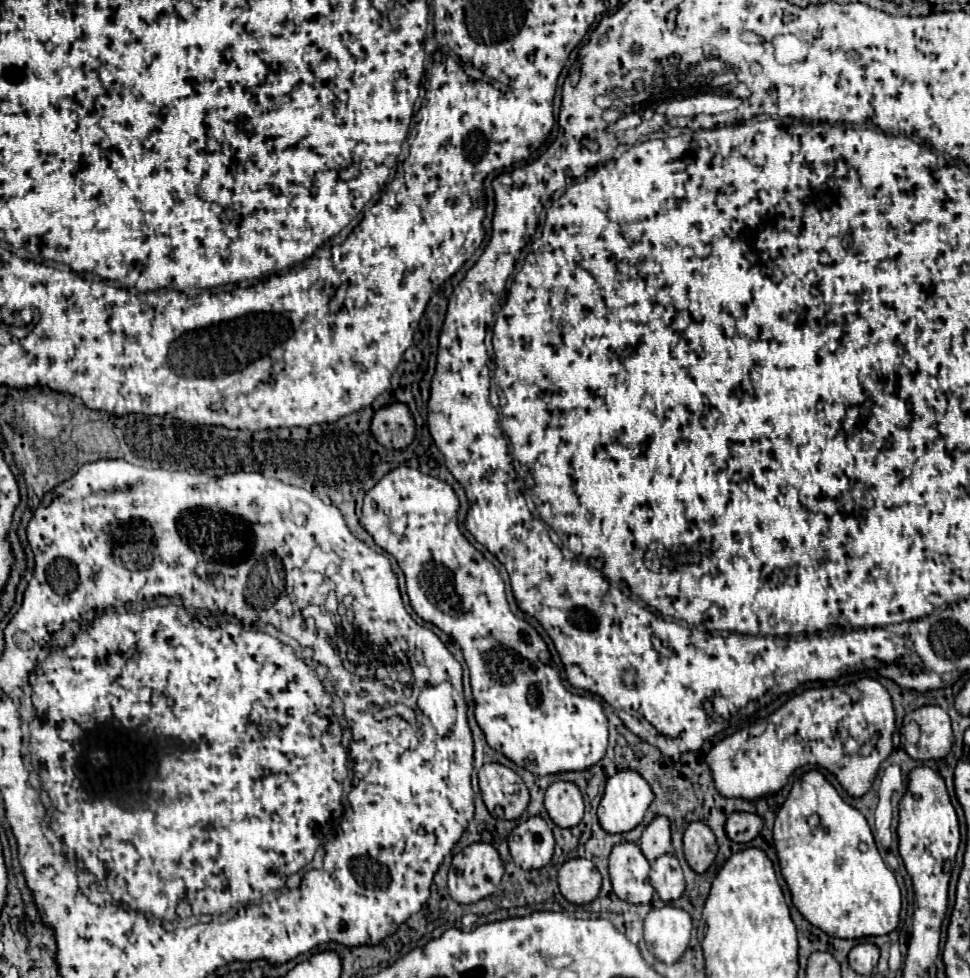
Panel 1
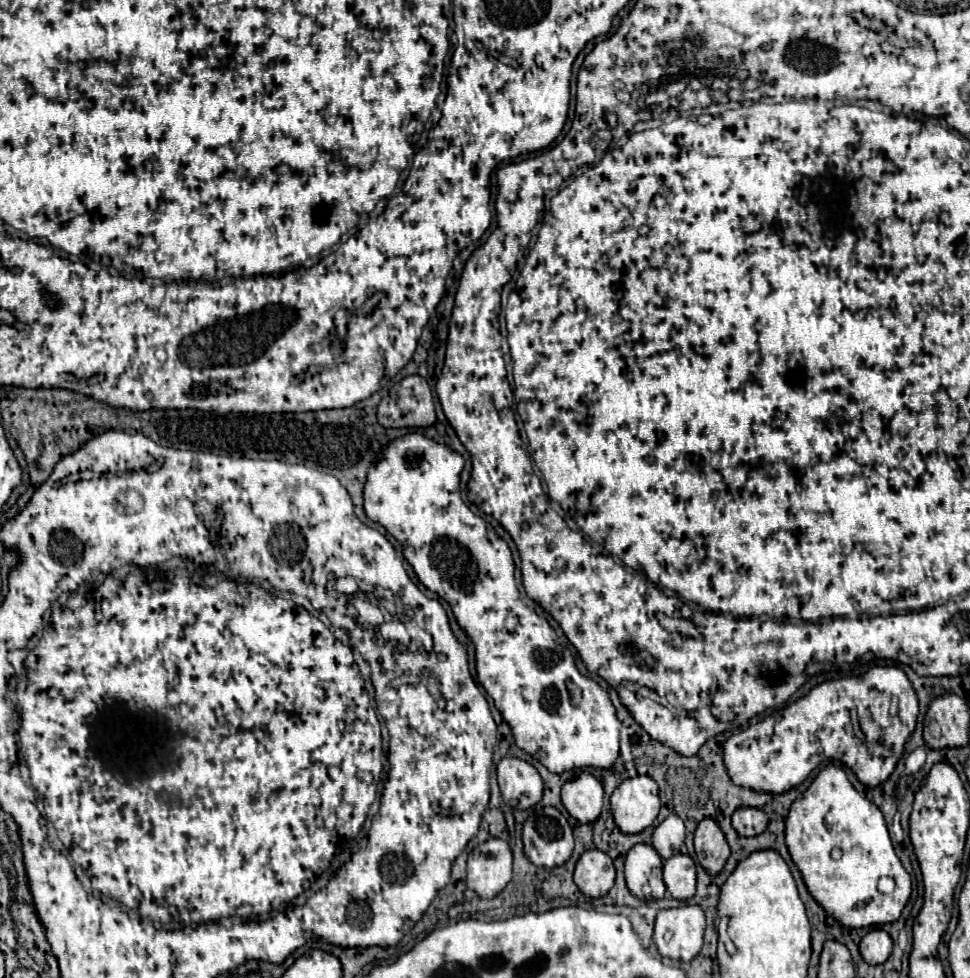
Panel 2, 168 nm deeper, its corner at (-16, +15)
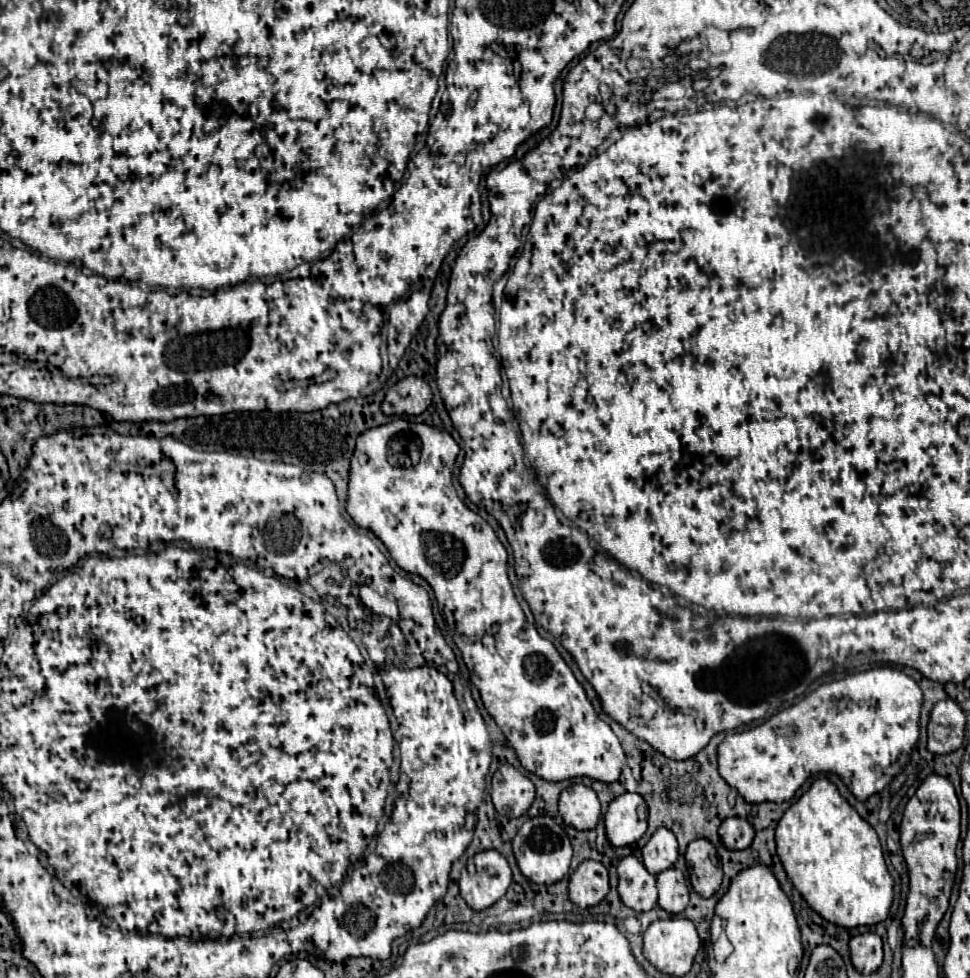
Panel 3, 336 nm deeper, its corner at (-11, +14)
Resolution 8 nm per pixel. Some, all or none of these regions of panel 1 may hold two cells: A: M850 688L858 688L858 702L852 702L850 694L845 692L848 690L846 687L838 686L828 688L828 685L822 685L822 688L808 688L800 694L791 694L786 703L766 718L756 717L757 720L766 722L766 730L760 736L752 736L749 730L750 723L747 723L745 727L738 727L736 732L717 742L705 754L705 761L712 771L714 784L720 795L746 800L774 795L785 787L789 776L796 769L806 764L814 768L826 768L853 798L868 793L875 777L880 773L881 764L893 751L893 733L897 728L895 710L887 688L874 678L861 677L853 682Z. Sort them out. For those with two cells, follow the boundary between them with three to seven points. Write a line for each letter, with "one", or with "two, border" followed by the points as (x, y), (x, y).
A: one

